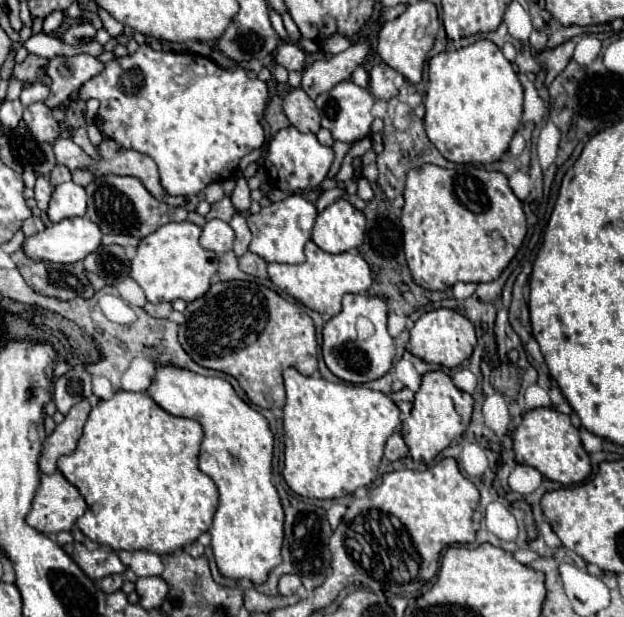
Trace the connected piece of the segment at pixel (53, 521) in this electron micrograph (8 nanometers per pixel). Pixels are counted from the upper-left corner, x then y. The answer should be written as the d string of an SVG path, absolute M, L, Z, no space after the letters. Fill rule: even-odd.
M54 472L50 476L42 474L40 488L34 496L26 522L42 534L56 534L70 530L84 510L84 498L78 488L62 476L62 472Z

